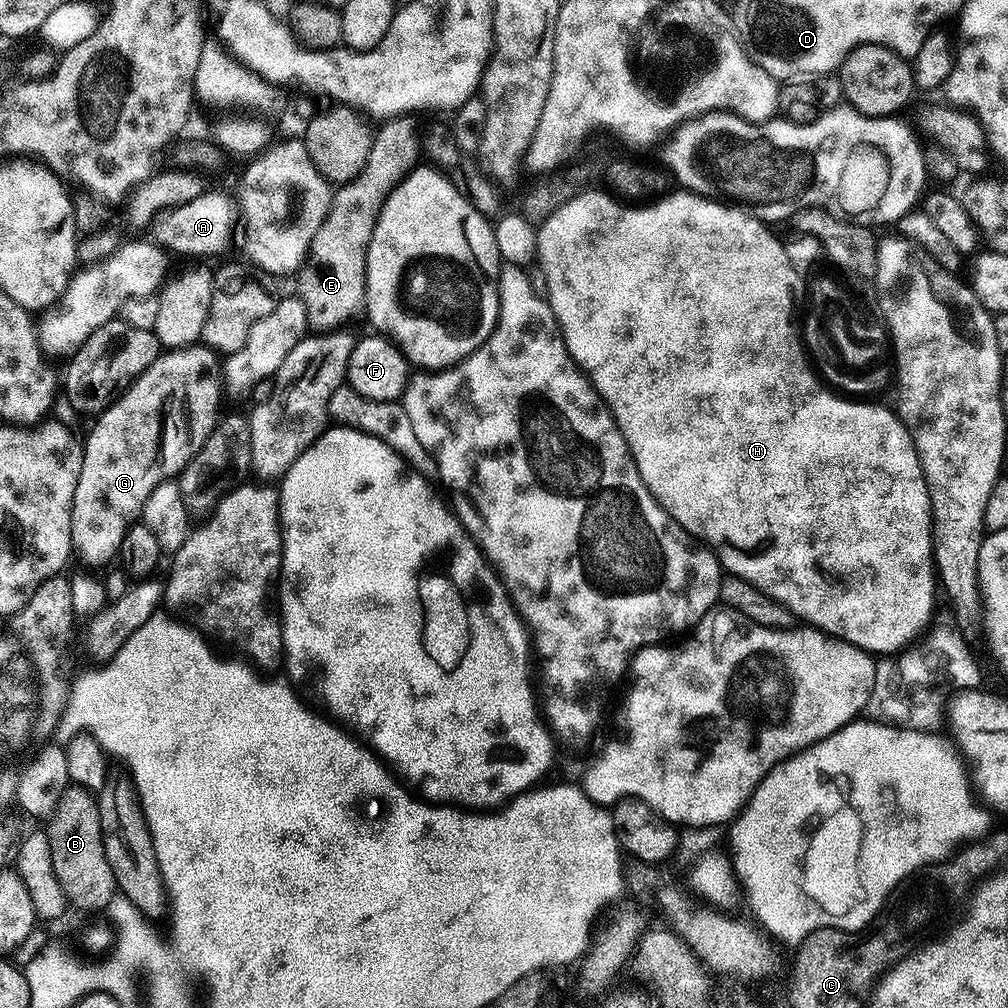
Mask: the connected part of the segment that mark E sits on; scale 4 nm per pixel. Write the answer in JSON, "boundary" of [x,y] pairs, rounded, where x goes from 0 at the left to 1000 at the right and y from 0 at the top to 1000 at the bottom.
{"boundary":[[[407,115],[390,116],[380,120],[370,132],[367,151],[363,157],[360,169],[345,183],[340,183],[332,188],[329,193],[328,204],[321,214],[320,222],[316,225],[304,255],[305,260],[299,263],[294,276],[296,276],[295,297],[301,303],[305,313],[306,324],[314,330],[334,328],[343,323],[343,319],[353,314],[360,309],[362,292],[363,256],[365,244],[370,234],[371,224],[382,202],[383,196],[393,187],[401,176],[414,164],[413,157],[417,155],[415,127]]]}

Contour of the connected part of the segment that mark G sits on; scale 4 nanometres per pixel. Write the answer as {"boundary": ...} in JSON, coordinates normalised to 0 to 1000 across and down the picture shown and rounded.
{"boundary":[[[205,343],[160,348],[157,356],[94,414],[95,422],[81,437],[80,469],[69,506],[71,547],[79,551],[81,559],[91,563],[110,561],[125,526],[140,515],[153,482],[175,476],[200,446],[200,438],[214,426],[219,408],[219,369],[215,350]]]}

